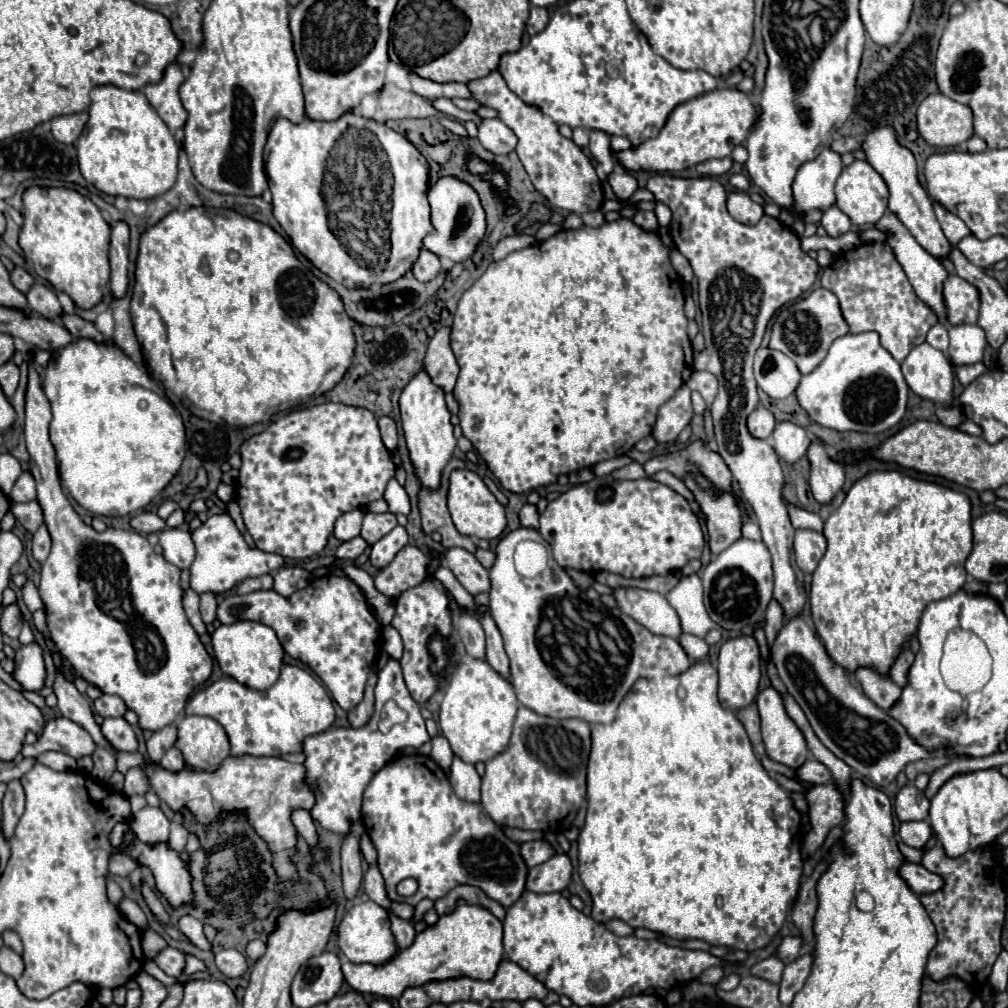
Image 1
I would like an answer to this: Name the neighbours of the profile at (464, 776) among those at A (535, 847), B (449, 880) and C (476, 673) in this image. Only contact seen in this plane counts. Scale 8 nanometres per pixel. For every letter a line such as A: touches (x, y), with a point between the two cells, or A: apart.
A: apart
B: touches (455, 792)
C: touches (463, 760)

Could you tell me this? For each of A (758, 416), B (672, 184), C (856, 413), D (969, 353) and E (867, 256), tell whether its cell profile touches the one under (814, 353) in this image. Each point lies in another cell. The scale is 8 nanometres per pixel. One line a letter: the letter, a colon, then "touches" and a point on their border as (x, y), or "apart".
A: apart
B: touches (798, 299)
C: touches (826, 354)
D: apart
E: touches (839, 306)

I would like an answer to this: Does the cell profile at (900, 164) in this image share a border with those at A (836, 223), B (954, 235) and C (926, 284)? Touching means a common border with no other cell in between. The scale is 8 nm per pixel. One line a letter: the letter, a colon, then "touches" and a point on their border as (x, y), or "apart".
A: apart
B: touches (941, 226)
C: touches (912, 235)

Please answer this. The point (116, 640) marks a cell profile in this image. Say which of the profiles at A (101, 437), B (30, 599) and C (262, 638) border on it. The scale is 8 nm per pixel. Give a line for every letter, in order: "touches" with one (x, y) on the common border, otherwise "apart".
A: touches (53, 444)
B: touches (40, 597)
C: touches (213, 657)

